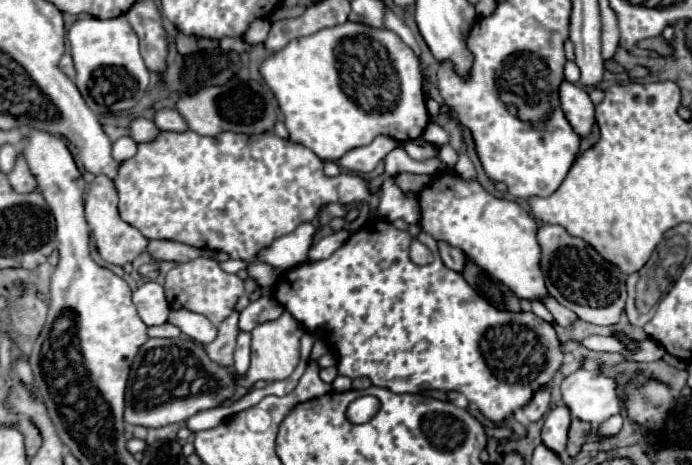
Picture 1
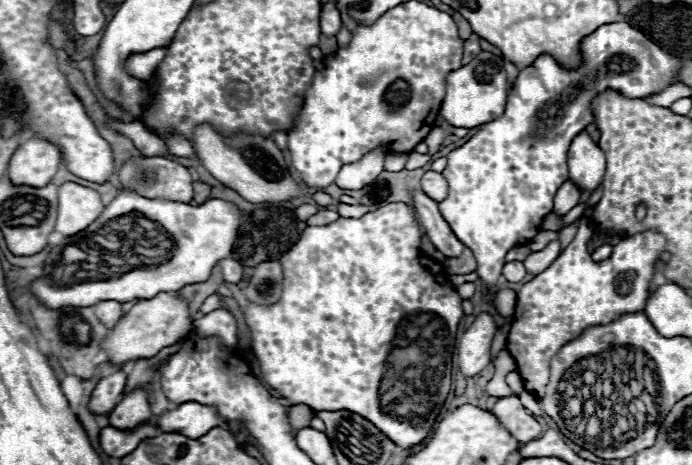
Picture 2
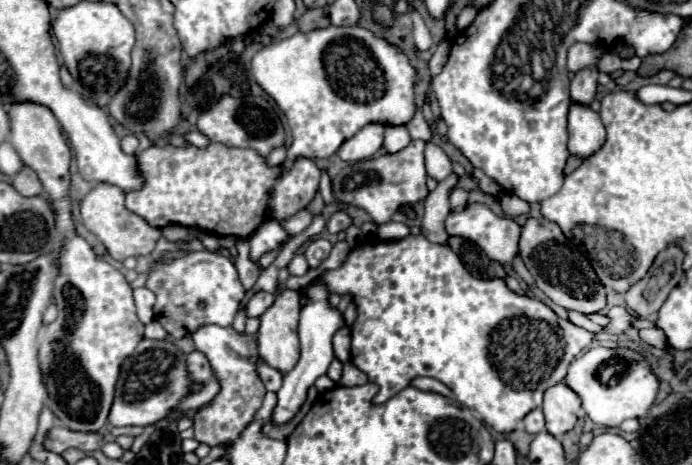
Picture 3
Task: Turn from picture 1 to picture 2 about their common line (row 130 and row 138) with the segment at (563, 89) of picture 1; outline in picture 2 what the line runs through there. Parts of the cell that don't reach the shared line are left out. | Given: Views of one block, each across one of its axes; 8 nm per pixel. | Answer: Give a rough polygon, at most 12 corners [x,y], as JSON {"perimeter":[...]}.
{"perimeter":[[582,132],[568,152],[570,180],[592,194],[604,180],[604,152]]}

